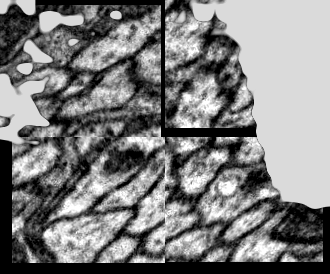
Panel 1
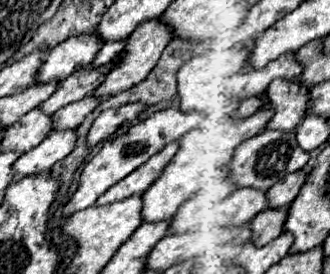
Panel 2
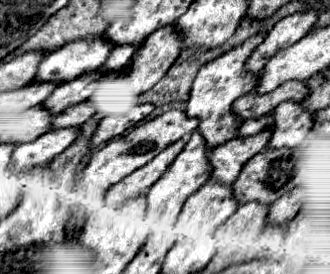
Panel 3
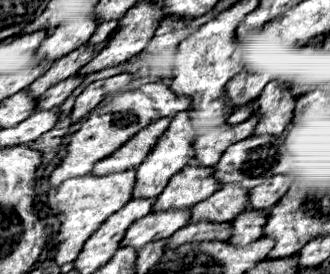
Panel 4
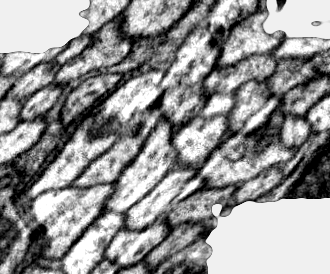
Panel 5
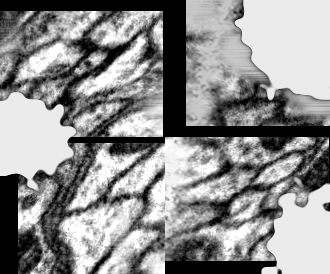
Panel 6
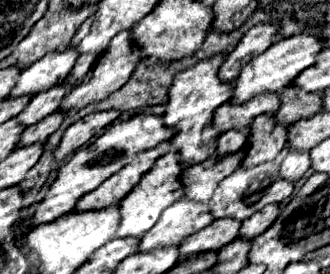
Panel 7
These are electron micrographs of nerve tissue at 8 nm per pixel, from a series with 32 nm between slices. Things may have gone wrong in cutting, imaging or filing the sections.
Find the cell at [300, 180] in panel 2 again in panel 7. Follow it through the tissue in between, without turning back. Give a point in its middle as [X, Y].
[258, 223]

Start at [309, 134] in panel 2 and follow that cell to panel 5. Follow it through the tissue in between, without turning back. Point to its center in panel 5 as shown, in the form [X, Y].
[294, 131]

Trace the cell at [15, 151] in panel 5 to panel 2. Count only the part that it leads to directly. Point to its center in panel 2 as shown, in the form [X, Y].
[58, 146]

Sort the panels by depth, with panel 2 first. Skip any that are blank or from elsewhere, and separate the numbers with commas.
2, 4, 3, 7, 6, 1, 5

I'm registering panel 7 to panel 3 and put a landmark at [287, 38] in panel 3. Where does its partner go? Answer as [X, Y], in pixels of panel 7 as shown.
[258, 46]

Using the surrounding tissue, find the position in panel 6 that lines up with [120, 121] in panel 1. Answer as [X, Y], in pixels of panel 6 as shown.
[119, 102]

